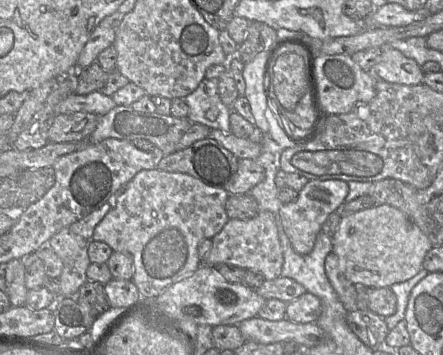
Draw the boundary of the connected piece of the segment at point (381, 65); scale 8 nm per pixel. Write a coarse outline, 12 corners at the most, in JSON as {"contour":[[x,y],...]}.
{"contour":[[381,47],[376,79],[403,85],[423,82],[422,66],[400,51]]}

